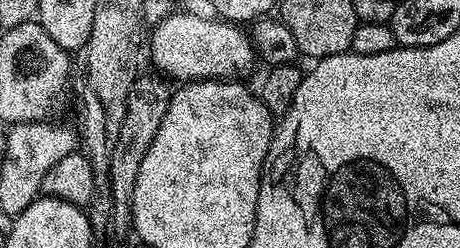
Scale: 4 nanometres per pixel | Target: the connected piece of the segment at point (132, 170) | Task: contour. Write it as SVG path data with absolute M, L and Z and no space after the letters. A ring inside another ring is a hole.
M143 73L134 79L134 87L128 96L128 112L124 116L124 124L120 124L120 136L116 140L116 149L112 152L110 186L114 226L131 225L130 201L136 188L136 176L139 175L140 164L144 161L144 152L148 152L152 140L156 140L156 132L160 132L160 120L164 120L164 112L168 112L171 83L157 73L149 73Z

